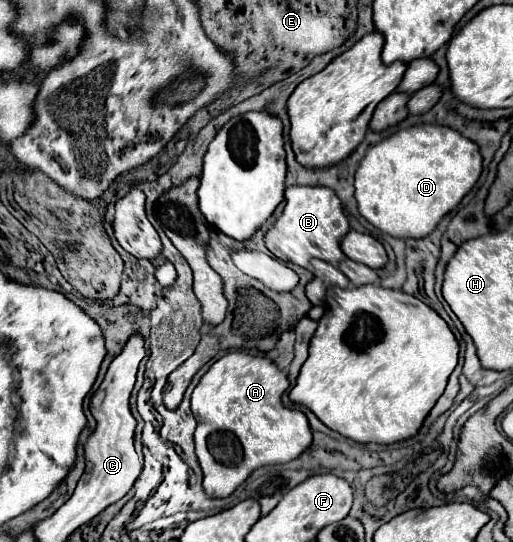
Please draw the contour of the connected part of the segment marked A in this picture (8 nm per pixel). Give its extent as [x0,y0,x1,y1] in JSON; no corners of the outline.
[192,351,312,497]

